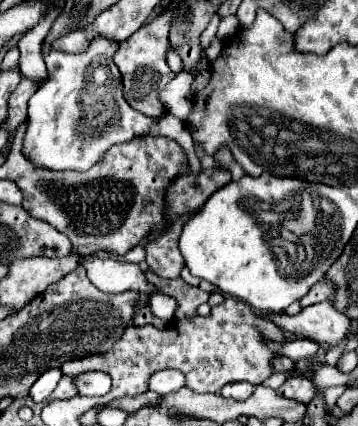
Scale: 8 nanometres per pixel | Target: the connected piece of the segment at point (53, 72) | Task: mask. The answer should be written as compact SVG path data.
M102 37L90 39L90 47L80 55L50 51L44 55L48 67L48 81L30 97L26 133L22 141L24 157L34 167L52 171L88 171L104 153L118 143L134 137L168 137L174 139L186 153L190 172L200 173L203 168L192 147L192 135L180 119L166 113L160 119L148 119L132 109L122 95L122 77L112 61L118 43Z

